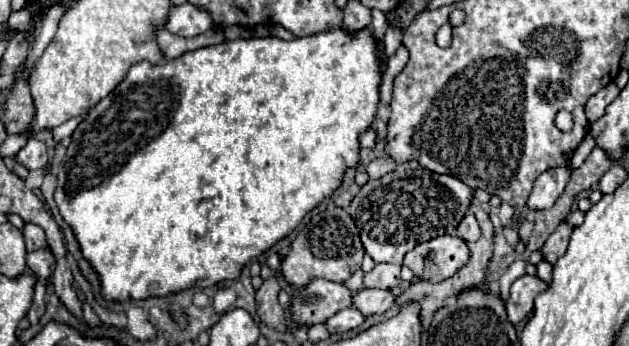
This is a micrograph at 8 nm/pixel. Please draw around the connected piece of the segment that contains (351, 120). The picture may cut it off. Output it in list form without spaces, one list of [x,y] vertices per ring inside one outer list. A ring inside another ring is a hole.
[[[335,28],[291,42],[279,38],[231,40],[187,52],[181,58],[169,60],[165,64],[135,64],[125,80],[83,116],[81,124],[71,134],[65,158],[53,170],[57,178],[57,190],[53,196],[55,204],[63,220],[71,226],[83,258],[97,272],[101,282],[101,296],[109,302],[147,300],[177,294],[189,288],[209,288],[223,280],[237,280],[245,262],[263,254],[275,242],[293,232],[309,210],[313,210],[323,198],[331,196],[333,190],[339,188],[345,170],[357,166],[359,132],[369,128],[377,114],[379,84],[379,58],[375,38],[369,28],[357,34],[347,34],[341,28]]]

